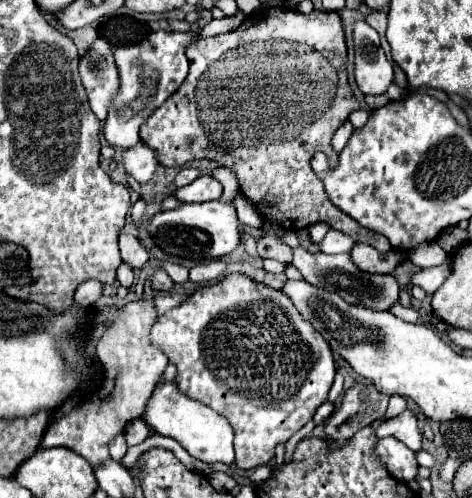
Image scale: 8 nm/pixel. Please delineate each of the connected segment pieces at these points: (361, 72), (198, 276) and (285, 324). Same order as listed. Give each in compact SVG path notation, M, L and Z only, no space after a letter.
M366 20L354 22L354 78L362 94L384 94L392 84L392 64L380 48L378 32Z
M212 260L212 262L204 262L204 264L198 264L190 270L190 282L210 282L210 280L216 280L224 274L226 270L226 264L222 260Z
M228 274L224 280L220 280L214 286L202 286L202 288L198 288L194 294L190 294L190 298L184 304L172 308L170 312L166 312L154 324L154 328L150 332L150 340L158 348L162 348L166 352L168 360L178 368L176 384L180 386L180 390L186 396L190 396L192 400L198 400L198 402L210 406L214 412L222 414L232 424L232 430L234 430L234 450L236 450L236 466L242 468L242 470L250 470L250 468L268 464L274 458L276 444L288 442L288 438L292 434L296 434L308 420L312 420L316 408L326 402L328 390L330 390L330 386L334 382L334 374L336 374L336 366L334 366L334 358L332 358L332 350L330 350L328 342L322 338L320 332L316 332L312 328L310 322L306 322L300 316L300 312L294 308L294 304L290 302L290 298L286 298L280 290L268 288L264 284L258 284L258 282L254 282L254 280L250 280L248 276L242 276L242 274Z

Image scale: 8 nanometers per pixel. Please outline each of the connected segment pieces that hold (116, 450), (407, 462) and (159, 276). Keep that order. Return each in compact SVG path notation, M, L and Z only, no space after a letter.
M124 434L112 438L112 442L108 444L108 448L110 448L110 458L116 460L116 462L120 462L122 456L126 454L126 448L128 448L128 446L126 446L126 440L124 440Z
M382 438L376 444L376 454L382 458L382 462L386 464L388 472L396 480L410 482L410 480L416 478L416 474L418 474L416 456L400 440L396 440L396 438Z
M156 272L156 274L150 278L150 282L152 282L152 288L154 288L156 292L168 292L168 290L172 288L172 284L174 284L166 272Z

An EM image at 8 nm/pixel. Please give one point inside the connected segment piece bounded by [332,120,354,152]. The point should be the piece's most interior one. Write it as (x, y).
(342, 135)

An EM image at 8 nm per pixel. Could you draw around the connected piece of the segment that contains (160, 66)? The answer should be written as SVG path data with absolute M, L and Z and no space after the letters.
M238 10L232 16L222 20L210 20L198 34L188 32L150 32L142 42L128 44L128 46L112 46L112 54L116 58L116 68L120 70L120 88L112 98L112 106L108 106L108 118L104 120L102 134L108 144L118 148L130 148L140 142L138 128L140 124L170 96L174 90L184 82L188 74L188 60L186 60L186 46L200 36L214 36L222 32L232 32L244 22L246 14Z

